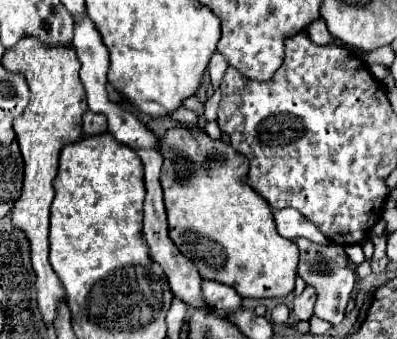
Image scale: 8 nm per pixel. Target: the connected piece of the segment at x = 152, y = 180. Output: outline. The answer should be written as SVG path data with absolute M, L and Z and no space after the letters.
M137 152L143 160L145 166L145 202L143 202L143 238L147 240L149 248L151 248L151 258L161 264L161 268L165 270L165 276L169 280L169 286L173 290L175 296L179 296L183 302L187 302L189 306L201 306L201 276L197 272L197 268L191 264L191 260L183 258L183 254L179 252L179 248L173 244L173 240L169 238L169 226L167 226L167 212L165 212L165 204L163 204L163 192L161 192L161 184L159 184L159 174L161 174L161 154L157 152Z

